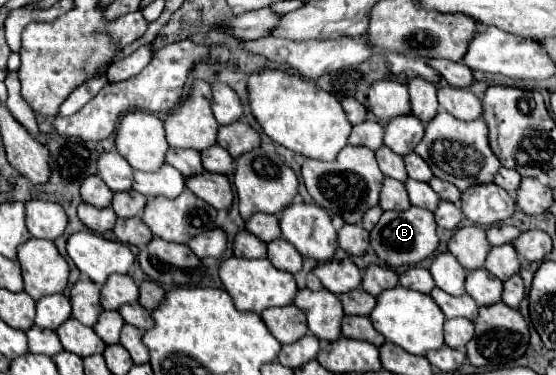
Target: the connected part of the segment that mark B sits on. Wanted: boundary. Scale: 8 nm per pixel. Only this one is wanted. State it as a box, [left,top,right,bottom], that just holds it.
[369,206,439,266]

